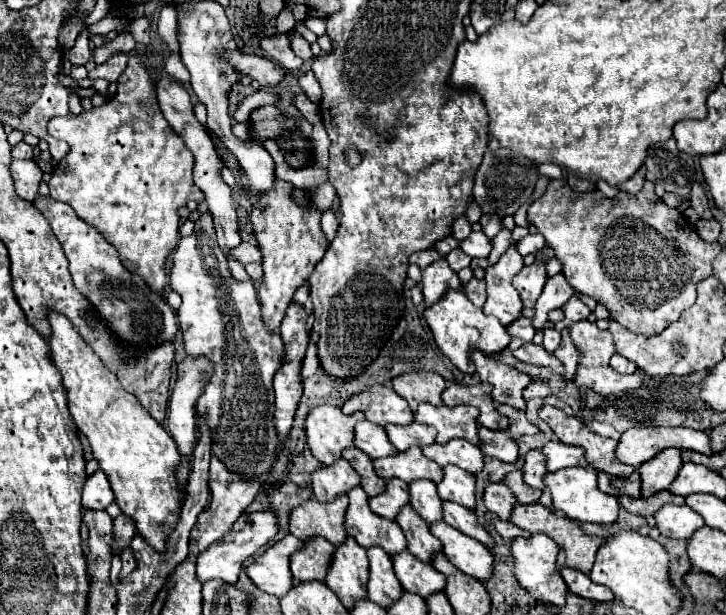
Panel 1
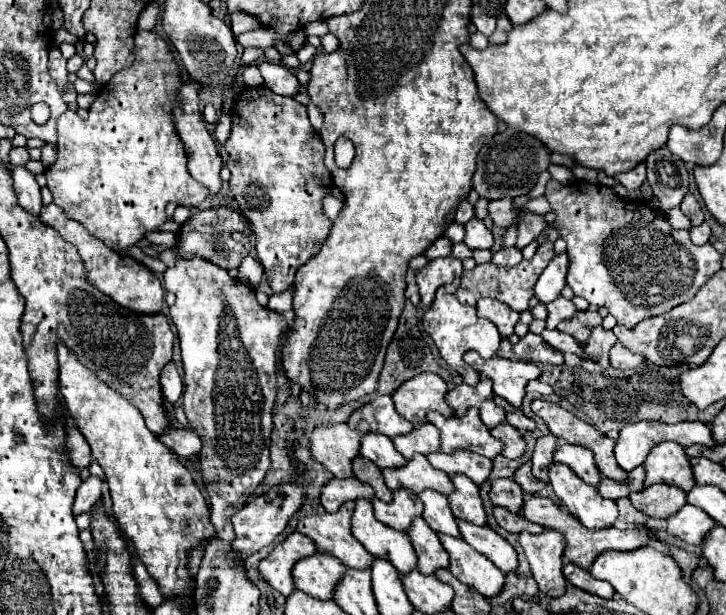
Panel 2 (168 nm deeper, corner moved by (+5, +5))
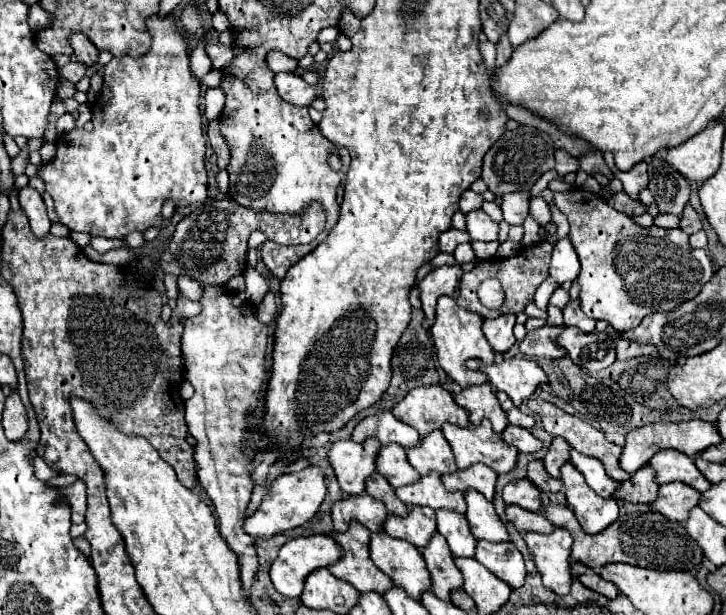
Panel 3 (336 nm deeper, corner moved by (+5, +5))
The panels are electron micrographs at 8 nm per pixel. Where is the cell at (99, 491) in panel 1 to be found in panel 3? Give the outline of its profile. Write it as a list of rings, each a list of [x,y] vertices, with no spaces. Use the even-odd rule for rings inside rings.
[[[75,481],[73,485],[65,487],[65,497],[69,499],[71,505],[71,521],[81,523],[85,519],[85,501],[87,501],[87,487],[83,481]]]

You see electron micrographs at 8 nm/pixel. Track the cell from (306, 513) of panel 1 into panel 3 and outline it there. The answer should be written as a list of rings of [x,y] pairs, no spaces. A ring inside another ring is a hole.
[[[351,521],[347,531],[343,533],[329,531],[325,535],[333,537],[337,545],[343,549],[341,559],[327,567],[335,577],[349,581],[357,591],[381,593],[385,591],[385,587],[389,587],[389,583],[393,583],[389,575],[385,575],[377,565],[371,563],[369,557],[371,531],[365,525],[361,525],[359,521]]]

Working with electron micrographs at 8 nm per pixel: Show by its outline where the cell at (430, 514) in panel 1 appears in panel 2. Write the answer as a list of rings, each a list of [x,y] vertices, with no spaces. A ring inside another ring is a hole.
[[[423,491],[423,493],[419,493],[419,499],[425,505],[423,519],[427,521],[427,525],[433,531],[445,533],[445,535],[451,535],[451,537],[461,537],[457,521],[451,513],[451,507],[449,507],[449,501],[447,501],[445,495],[441,495],[437,491]]]

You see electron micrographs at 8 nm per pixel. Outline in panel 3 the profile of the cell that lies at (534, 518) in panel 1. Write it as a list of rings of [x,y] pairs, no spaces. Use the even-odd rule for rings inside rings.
[[[549,503],[543,507],[543,515],[555,525],[563,527],[571,533],[573,537],[573,549],[571,557],[595,571],[599,571],[605,563],[631,563],[631,565],[641,565],[649,569],[683,569],[683,571],[695,571],[701,565],[703,553],[697,547],[697,543],[691,545],[691,539],[685,535],[683,523],[675,523],[659,515],[657,511],[649,513],[633,513],[629,519],[617,519],[611,523],[605,531],[597,535],[589,535],[581,529],[577,523],[577,517],[573,511],[565,505],[559,503]]]

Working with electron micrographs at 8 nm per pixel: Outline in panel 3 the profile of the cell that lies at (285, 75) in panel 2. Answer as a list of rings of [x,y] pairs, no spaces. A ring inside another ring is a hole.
[[[277,73],[275,75],[275,87],[277,87],[279,95],[287,103],[299,105],[299,107],[309,107],[311,101],[317,97],[317,89],[311,87],[311,85],[307,85],[295,73]]]

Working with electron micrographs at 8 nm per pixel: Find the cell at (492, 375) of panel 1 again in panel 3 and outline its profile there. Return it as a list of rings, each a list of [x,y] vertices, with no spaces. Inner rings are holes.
[[[469,359],[467,367],[483,371],[491,385],[497,391],[505,391],[517,407],[523,399],[533,395],[537,385],[547,383],[545,371],[531,359],[501,359],[493,365],[485,365],[479,359]]]

